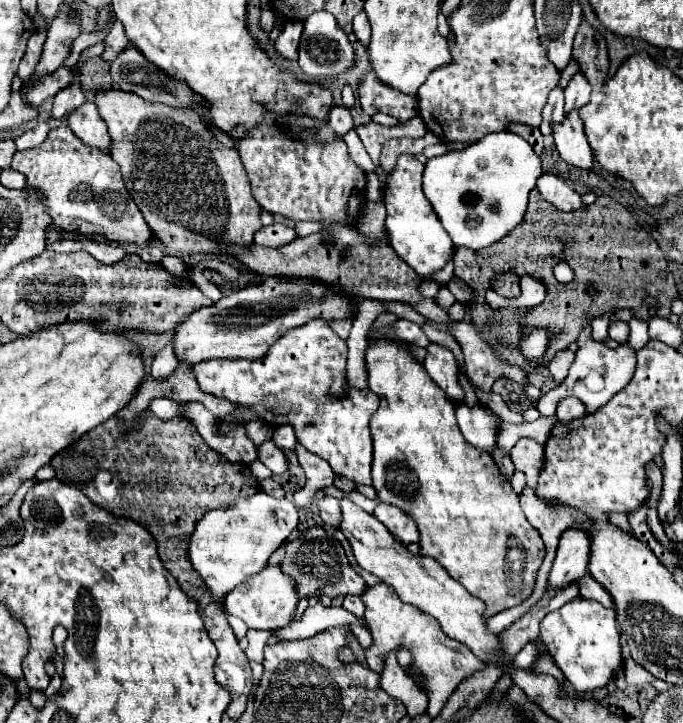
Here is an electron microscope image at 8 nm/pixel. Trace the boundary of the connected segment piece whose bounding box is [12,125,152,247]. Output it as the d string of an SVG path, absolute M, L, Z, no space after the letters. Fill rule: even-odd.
M68 125L50 129L42 145L16 151L12 169L26 175L28 187L36 187L44 193L54 225L66 231L82 231L88 223L96 227L96 233L102 233L116 243L134 247L148 245L152 231L144 223L140 209L126 191L118 163L108 153L82 145L80 139L72 135Z

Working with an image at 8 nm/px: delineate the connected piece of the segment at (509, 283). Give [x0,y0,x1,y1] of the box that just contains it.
[492,271,520,299]

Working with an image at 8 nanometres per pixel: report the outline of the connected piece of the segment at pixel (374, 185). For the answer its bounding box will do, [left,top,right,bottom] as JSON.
[366,173,380,201]

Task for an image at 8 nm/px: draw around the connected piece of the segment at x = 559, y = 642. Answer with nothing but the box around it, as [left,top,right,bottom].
[540,597,624,693]

